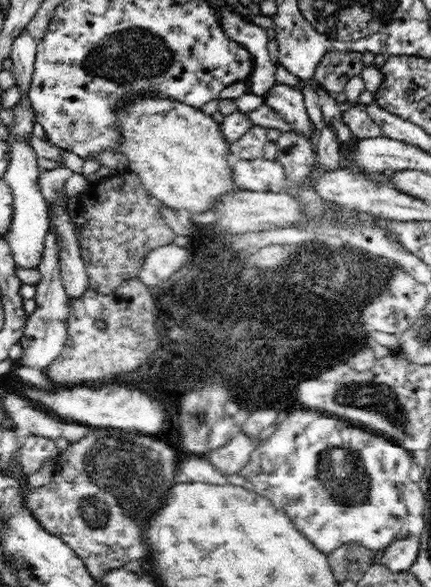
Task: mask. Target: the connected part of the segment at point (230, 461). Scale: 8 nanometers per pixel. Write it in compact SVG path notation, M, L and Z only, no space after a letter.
M239 431L233 439L230 439L218 449L205 454L206 459L224 476L238 474L250 460L252 451L259 446L256 439L248 438L247 433Z

